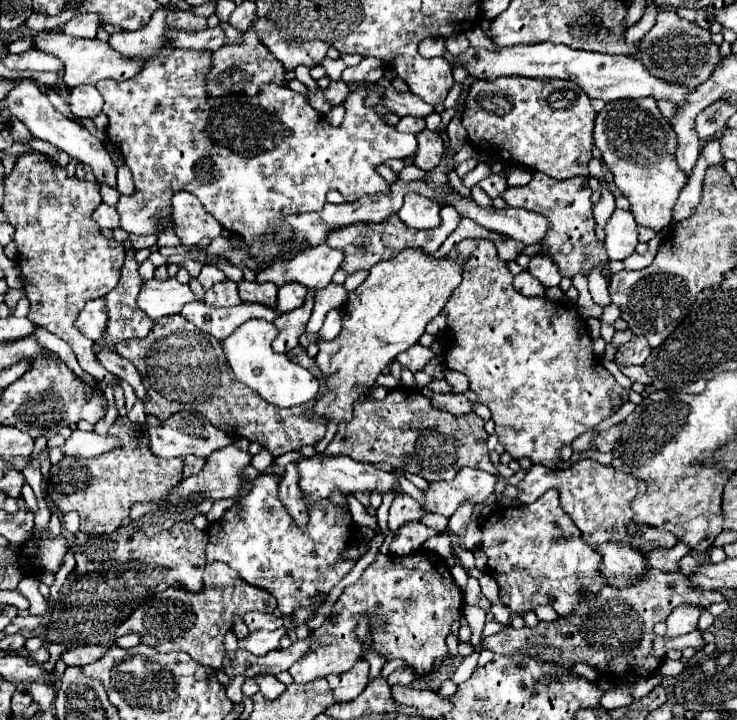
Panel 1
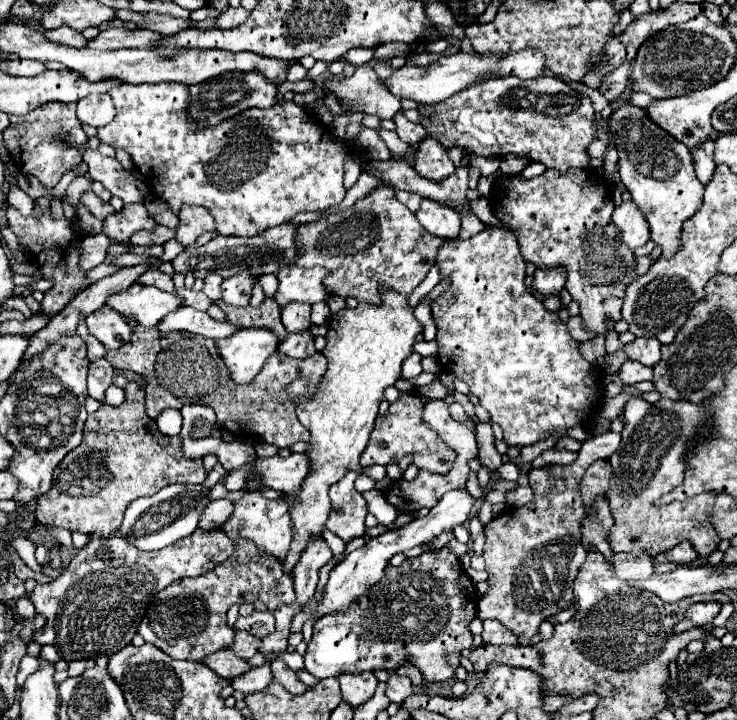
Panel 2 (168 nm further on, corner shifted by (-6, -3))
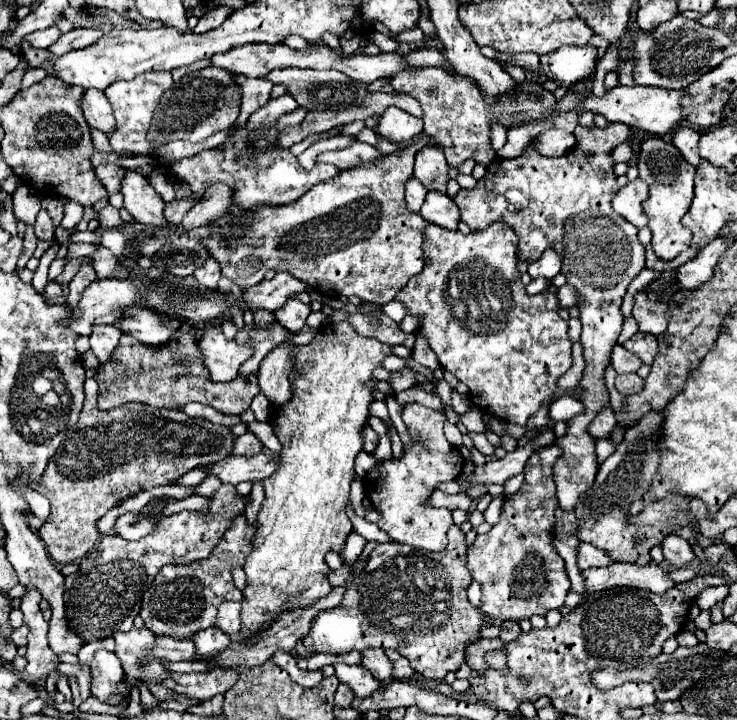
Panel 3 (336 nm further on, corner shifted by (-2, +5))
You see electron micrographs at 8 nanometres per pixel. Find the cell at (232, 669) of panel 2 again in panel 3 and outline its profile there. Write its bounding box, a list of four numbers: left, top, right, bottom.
[152,636,196,660]

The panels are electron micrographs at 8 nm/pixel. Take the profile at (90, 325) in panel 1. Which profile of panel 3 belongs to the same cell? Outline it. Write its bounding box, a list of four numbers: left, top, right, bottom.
[90,324,122,364]

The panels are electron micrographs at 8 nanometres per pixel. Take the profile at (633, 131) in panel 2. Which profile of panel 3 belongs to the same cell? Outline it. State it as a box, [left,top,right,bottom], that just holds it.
[638,138,694,260]

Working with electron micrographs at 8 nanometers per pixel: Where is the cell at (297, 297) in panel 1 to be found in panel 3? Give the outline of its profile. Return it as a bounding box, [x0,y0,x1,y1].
[276,298,310,332]

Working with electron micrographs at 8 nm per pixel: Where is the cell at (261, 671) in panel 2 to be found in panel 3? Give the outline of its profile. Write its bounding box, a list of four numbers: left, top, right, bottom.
[162,670,240,700]

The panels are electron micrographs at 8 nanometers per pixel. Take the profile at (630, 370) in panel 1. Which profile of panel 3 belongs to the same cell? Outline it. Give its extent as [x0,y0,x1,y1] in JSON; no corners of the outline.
[612,346,642,374]

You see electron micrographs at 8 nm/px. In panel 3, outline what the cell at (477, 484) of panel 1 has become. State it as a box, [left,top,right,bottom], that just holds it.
[364,404,464,552]

